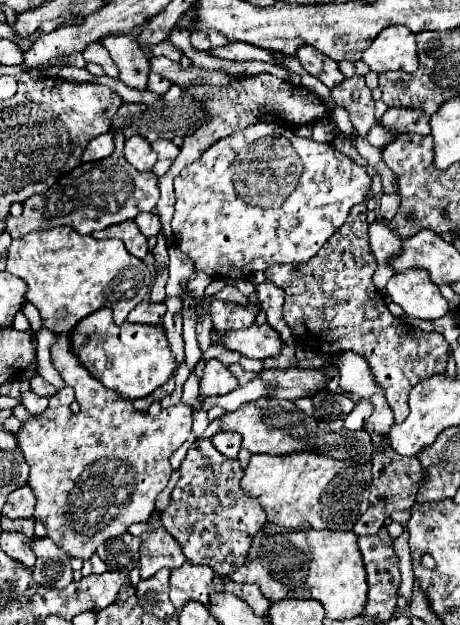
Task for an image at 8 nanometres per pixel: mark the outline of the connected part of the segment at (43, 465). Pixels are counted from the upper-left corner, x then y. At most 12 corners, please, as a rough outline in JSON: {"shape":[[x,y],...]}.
{"shape":[[70,334],[54,368],[80,412],[22,424],[34,520],[70,556],[146,522],[192,412],[230,396],[156,418],[108,390]]}

